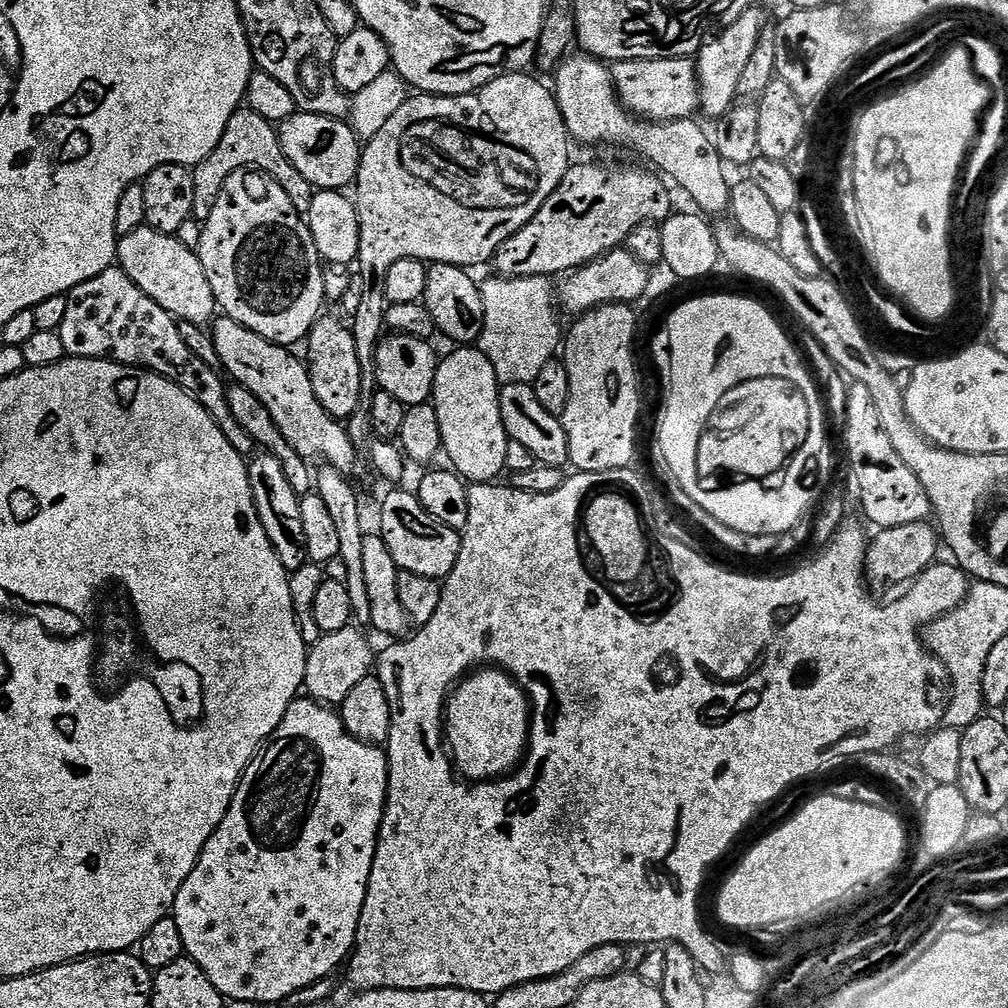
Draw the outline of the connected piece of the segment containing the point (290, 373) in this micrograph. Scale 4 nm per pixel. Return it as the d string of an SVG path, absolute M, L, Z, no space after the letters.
M227 318L211 325L210 335L217 347L220 368L233 376L235 383L244 387L266 406L278 430L289 440L294 450L306 461L324 460L327 467L352 474L356 468L358 447L348 437L348 429L339 419L327 413L322 402L315 397L311 374L303 359L291 356L283 344L271 344L266 338L254 334L246 326Z

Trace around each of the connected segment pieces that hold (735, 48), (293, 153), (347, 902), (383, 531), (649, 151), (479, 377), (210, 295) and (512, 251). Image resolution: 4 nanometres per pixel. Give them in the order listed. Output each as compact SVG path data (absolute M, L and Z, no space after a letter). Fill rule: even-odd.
M763 7L747 8L733 24L727 25L715 33L702 47L695 57L696 74L700 77L700 112L703 115L727 116L729 110L737 103L738 82L742 73L746 71L746 65L750 63L750 57L754 54L754 48L758 46L758 38L766 30L764 24Z
M296 111L278 126L280 145L290 158L294 170L306 178L316 190L344 190L355 185L360 169L362 141L347 119L335 120L332 116Z
M298 698L286 710L286 718L274 730L272 739L264 745L262 751L252 759L244 772L244 777L236 787L234 798L226 818L214 830L210 842L202 850L194 870L182 882L178 898L174 902L171 915L178 922L187 959L198 962L214 982L225 1001L241 1000L244 1004L276 1004L279 1000L291 1001L302 990L320 980L327 980L336 967L349 959L356 945L358 918L362 918L362 906L366 902L366 890L370 882L370 870L374 866L376 843L380 837L380 827L384 817L384 807L388 801L388 753L383 747L367 744L351 736L340 721L339 711L325 706L318 700Z
M392 490L380 508L378 535L386 542L394 562L402 572L422 574L422 578L443 581L458 562L461 533L434 518L422 506L419 495Z
M569 55L554 73L554 80L556 80L554 95L564 115L569 137L580 144L621 144L624 148L633 148L634 151L641 152L653 164L649 164L653 169L659 170L665 177L672 176L671 183L673 185L676 183L697 204L695 207L701 213L709 217L720 216L723 212L725 215L729 211L728 203L732 197L732 189L730 179L728 180L727 174L724 173L726 165L724 159L718 154L715 139L709 133L707 136L696 125L695 119L658 124L655 120L641 120L640 117L633 116L627 108L620 105L620 100L616 96L616 87L612 85L609 65L603 60L597 60L594 56L579 55Z
M460 346L448 357L441 359L436 366L434 386L432 387L431 403L438 414L438 430L442 430L443 455L448 455L451 467L469 485L491 484L501 479L506 472L506 450L508 435L502 422L500 409L500 379L494 374L494 366L490 366L490 358L480 352L476 346Z
M147 226L134 230L130 234L119 237L116 241L116 259L120 271L125 272L143 293L162 306L177 321L208 326L217 319L218 309L214 290L210 290L210 278L206 278L206 270L202 266L199 255L193 249L182 246L179 235L159 232Z
M573 163L554 194L542 202L538 214L496 252L495 271L506 277L556 278L559 272L571 273L599 256L617 251L634 230L667 220L674 212L669 185L655 171L647 171Z

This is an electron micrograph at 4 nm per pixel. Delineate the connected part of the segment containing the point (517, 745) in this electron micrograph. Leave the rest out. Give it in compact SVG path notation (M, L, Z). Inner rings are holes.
M485 666L455 685L444 713L446 748L455 771L465 781L498 780L516 771L528 751L532 706L528 695L503 668Z

